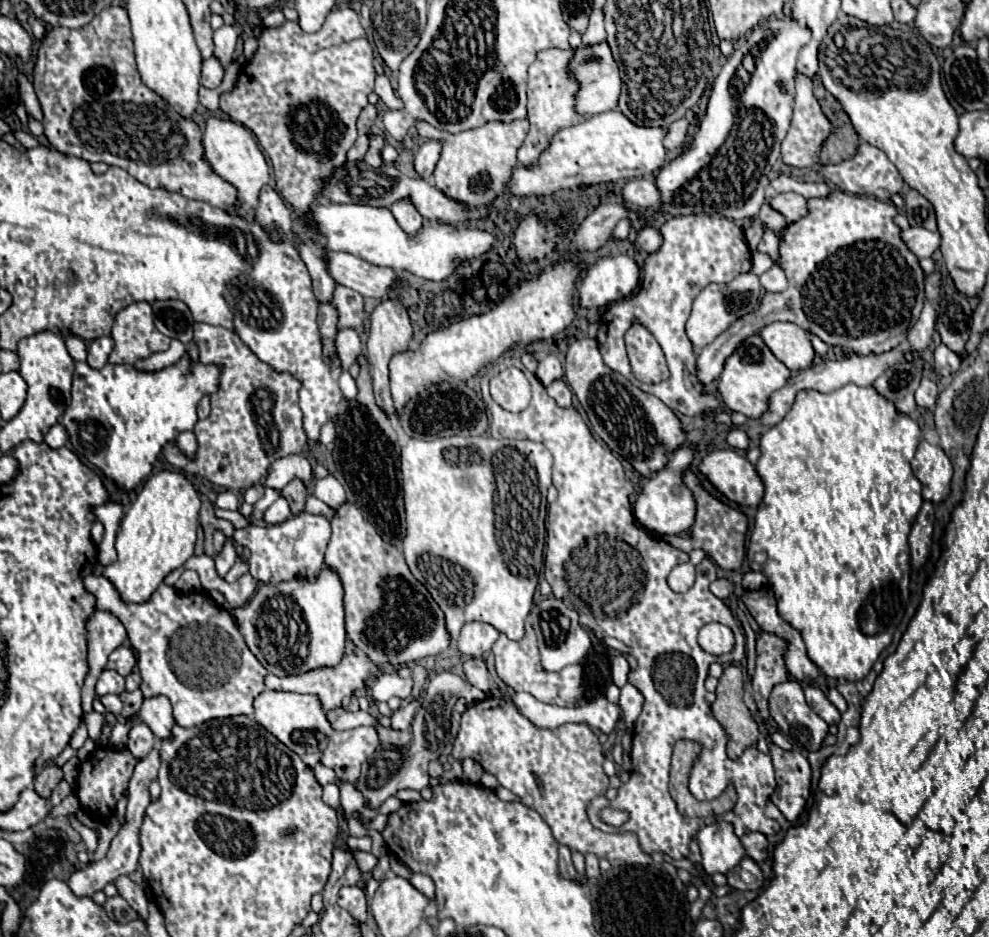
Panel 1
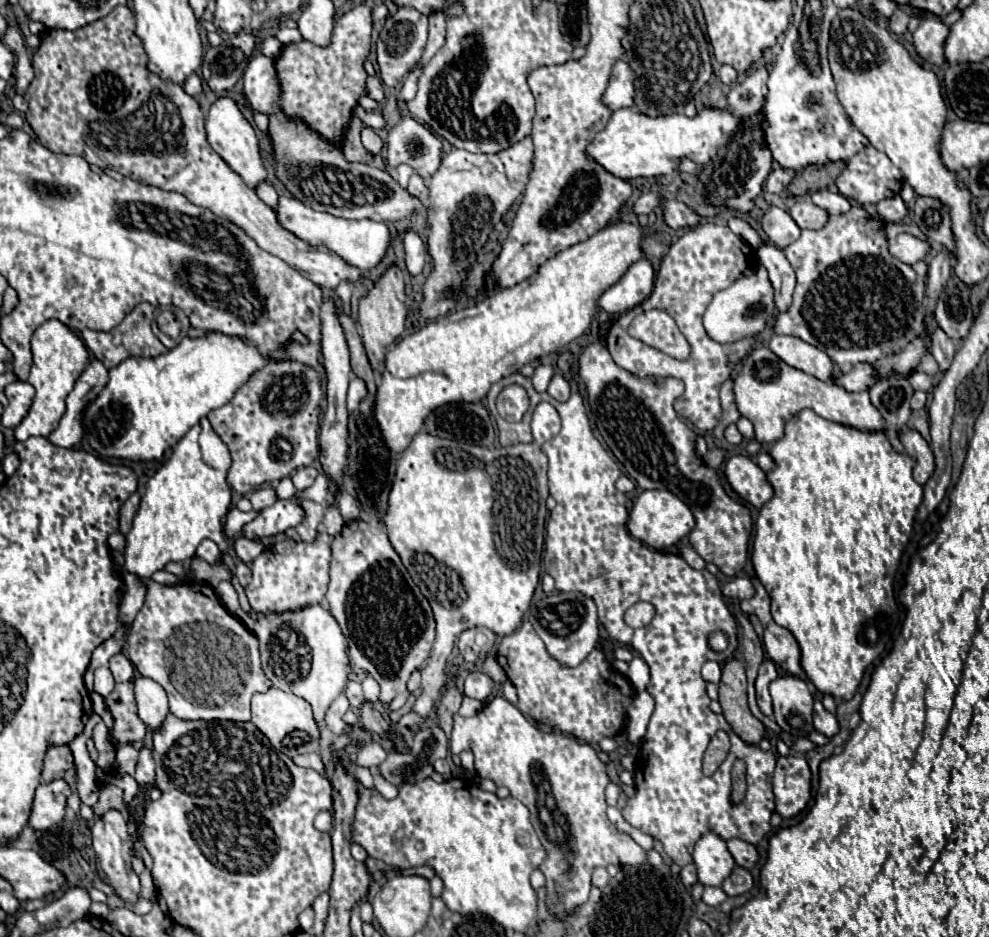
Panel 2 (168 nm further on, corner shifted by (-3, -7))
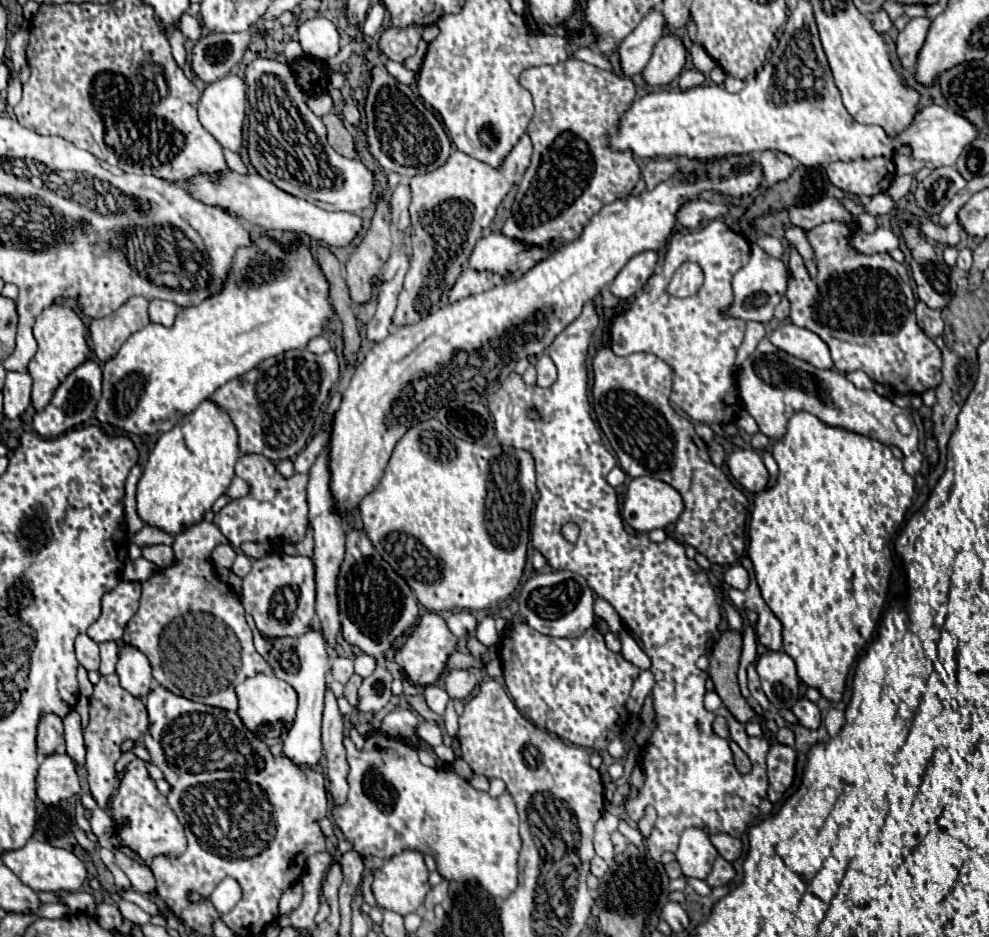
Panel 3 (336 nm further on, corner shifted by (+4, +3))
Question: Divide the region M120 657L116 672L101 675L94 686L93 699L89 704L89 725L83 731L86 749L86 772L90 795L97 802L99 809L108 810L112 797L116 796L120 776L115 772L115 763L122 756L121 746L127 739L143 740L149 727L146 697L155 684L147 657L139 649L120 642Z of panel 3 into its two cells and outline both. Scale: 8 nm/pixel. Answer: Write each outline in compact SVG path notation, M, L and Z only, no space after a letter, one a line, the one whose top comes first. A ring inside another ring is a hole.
M123 642L119 644L120 657L116 665L116 672L121 687L133 697L145 701L155 684L149 661L139 649Z
M117 672L101 675L99 683L94 686L93 699L89 704L89 725L83 731L86 749L86 772L90 795L97 802L99 809L108 810L112 797L116 796L120 776L115 772L115 763L122 756L121 746L127 739L143 740L149 727L148 712L145 701L133 697L121 687Z

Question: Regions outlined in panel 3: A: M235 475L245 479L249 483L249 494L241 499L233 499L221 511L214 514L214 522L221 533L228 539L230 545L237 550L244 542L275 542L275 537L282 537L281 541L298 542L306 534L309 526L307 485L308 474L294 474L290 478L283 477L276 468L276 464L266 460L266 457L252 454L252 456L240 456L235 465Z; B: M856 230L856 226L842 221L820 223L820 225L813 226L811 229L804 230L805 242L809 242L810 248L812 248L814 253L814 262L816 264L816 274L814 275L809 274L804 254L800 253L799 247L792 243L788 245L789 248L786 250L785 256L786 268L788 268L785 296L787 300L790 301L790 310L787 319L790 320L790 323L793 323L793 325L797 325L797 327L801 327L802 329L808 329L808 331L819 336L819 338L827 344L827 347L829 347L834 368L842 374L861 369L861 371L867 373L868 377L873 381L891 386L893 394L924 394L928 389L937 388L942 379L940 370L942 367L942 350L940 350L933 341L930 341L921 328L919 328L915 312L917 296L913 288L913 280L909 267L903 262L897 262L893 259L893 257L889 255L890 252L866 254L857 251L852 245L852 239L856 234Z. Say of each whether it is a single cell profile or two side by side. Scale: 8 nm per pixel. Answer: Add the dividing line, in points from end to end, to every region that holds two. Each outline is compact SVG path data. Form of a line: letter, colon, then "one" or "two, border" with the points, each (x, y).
A: one
B: one

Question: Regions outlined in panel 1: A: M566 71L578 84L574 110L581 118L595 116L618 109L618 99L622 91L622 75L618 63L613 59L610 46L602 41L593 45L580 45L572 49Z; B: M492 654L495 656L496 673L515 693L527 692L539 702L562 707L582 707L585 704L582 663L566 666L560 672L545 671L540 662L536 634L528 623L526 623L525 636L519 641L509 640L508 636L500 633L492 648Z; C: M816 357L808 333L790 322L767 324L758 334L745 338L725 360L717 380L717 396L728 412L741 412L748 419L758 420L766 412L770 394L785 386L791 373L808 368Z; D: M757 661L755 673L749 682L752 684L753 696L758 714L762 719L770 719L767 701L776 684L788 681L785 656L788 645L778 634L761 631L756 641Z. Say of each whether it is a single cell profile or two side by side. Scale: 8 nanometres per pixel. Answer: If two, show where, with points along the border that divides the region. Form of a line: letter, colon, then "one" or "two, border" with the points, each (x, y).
A: one
B: one
C: two, border (757, 335), (772, 353), (791, 372)
D: one

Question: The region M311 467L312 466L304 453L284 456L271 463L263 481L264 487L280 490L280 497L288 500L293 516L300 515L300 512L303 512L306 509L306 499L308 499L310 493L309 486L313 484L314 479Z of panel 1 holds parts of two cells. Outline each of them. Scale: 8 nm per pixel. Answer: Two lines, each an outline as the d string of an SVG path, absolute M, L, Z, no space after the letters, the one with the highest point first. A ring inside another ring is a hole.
M304 453L284 456L269 466L263 481L264 487L281 490L293 479L301 479L304 484L311 486L314 479L311 467Z
M293 479L280 490L280 497L288 500L291 506L292 515L300 515L306 509L306 499L310 493L310 488L301 479Z

